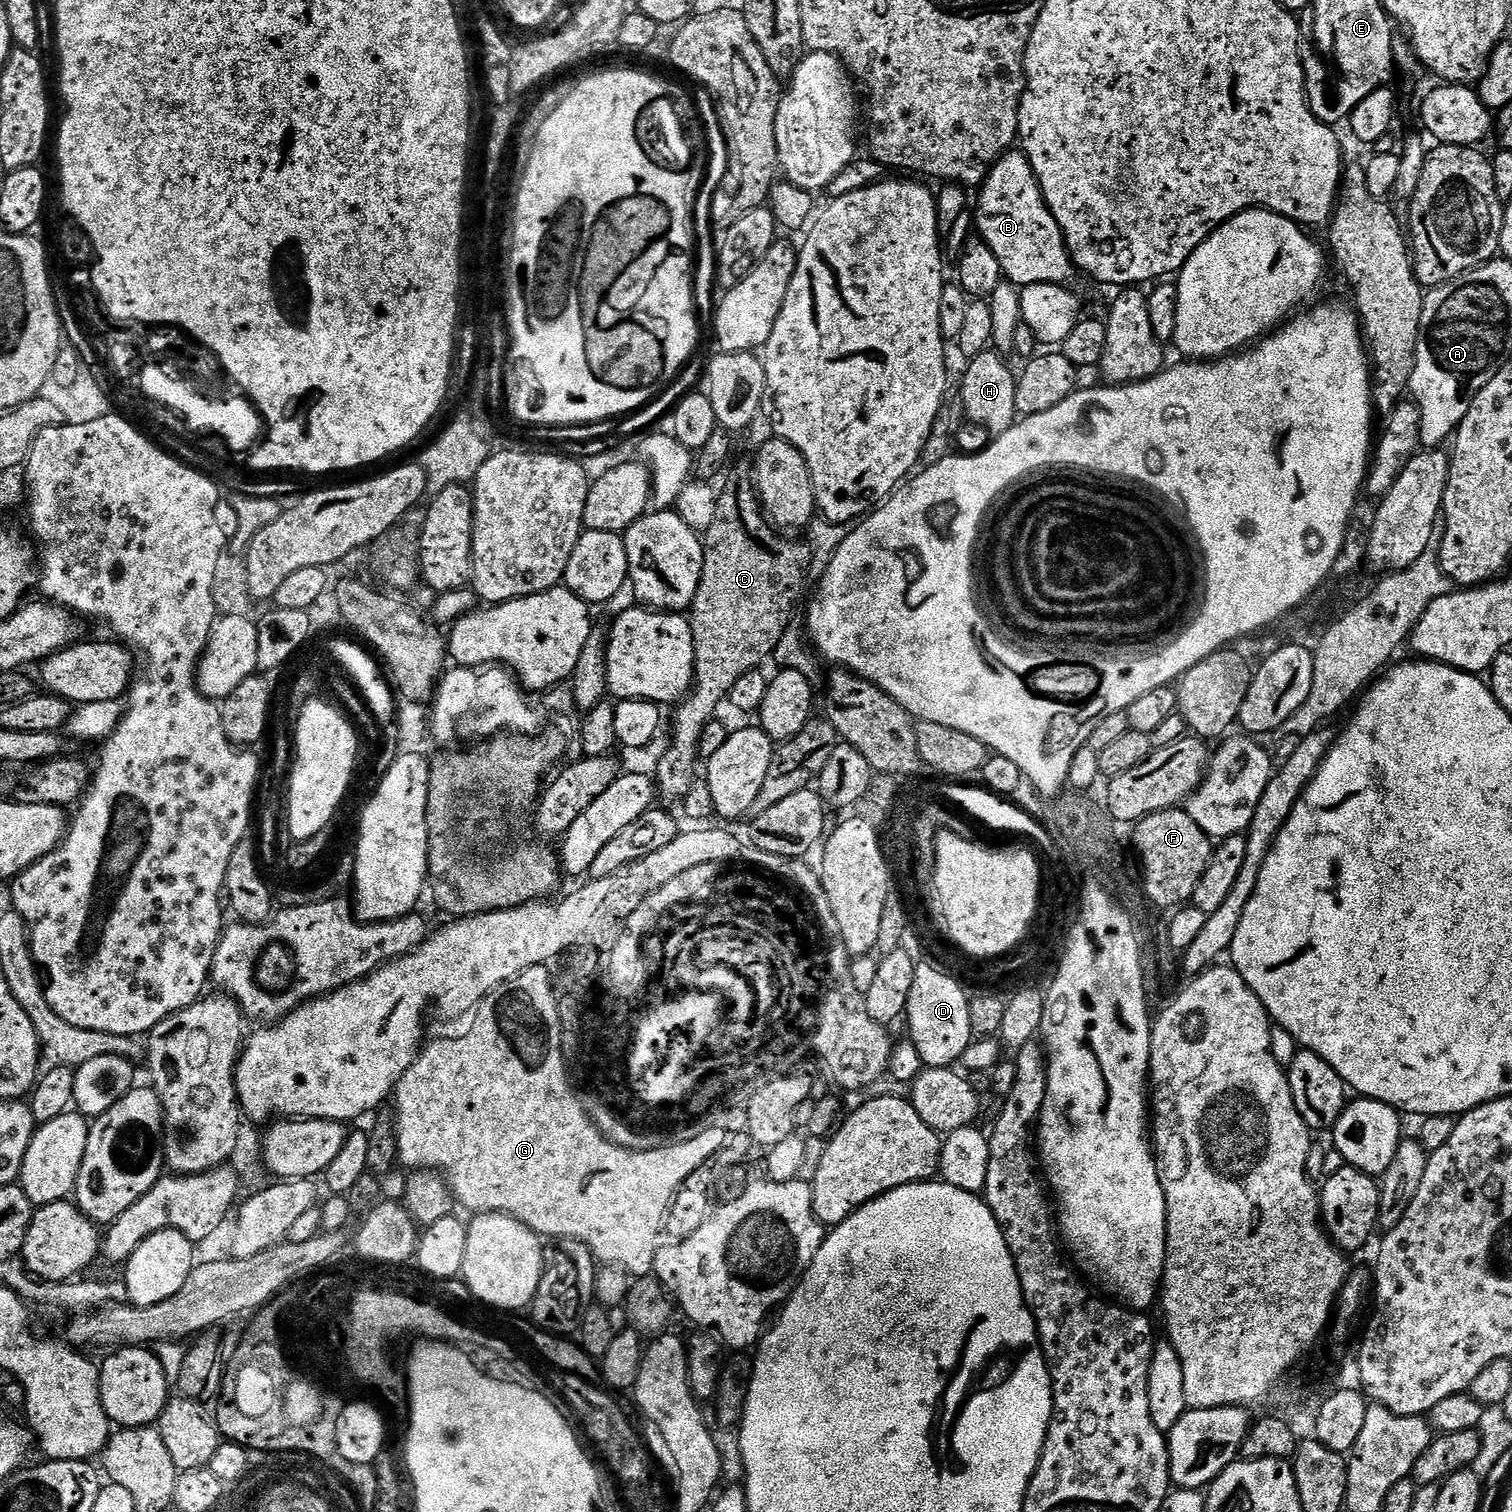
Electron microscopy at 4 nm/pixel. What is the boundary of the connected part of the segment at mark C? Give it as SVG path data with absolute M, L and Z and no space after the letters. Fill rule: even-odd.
M730 498L717 501L714 512L714 519L710 522L702 536L705 554L705 565L702 566L701 584L698 586L697 593L694 594L693 602L690 607L690 619L692 622L692 633L694 634L694 658L696 659L696 678L692 681L691 689L687 696L683 697L675 705L676 717L672 720L672 741L668 744L668 749L664 752L664 757L660 760L660 765L657 766L656 772L654 771L654 780L658 785L658 792L661 797L669 796L670 799L679 801L687 794L691 786L692 780L698 776L696 771L696 762L698 763L699 757L699 738L702 734L703 727L713 720L717 715L716 712L720 708L720 703L723 705L727 701L730 694L730 686L734 686L734 682L738 682L738 678L742 678L742 674L751 672L761 667L760 663L767 661L771 657L772 652L775 650L778 640L782 638L783 631L786 630L788 623L794 618L792 611L796 608L796 596L800 595L804 590L804 580L809 579L809 568L811 566L811 552L808 544L803 541L790 540L784 534L778 534L773 541L760 540L756 541L756 536L752 536L752 532L748 532L748 524L739 519L739 507L736 502Z

